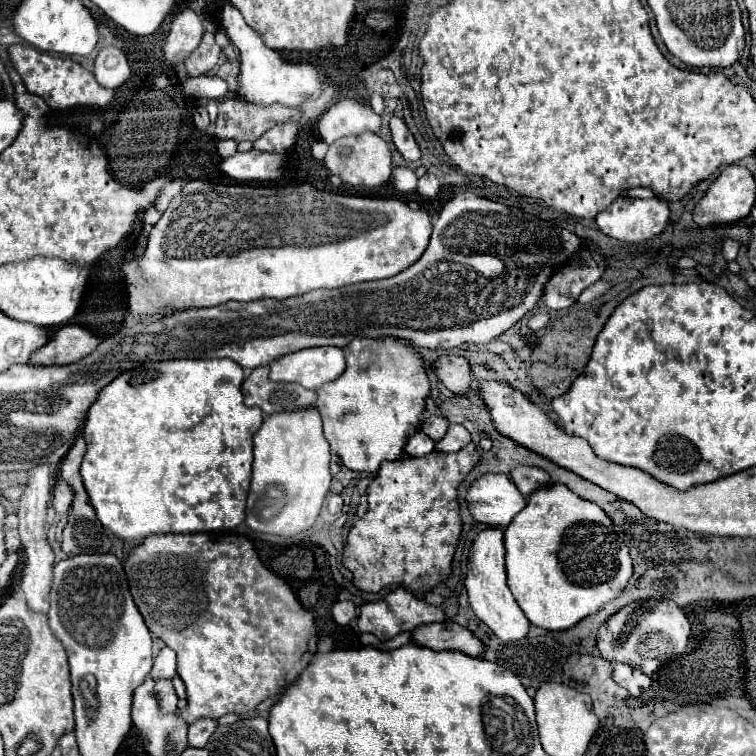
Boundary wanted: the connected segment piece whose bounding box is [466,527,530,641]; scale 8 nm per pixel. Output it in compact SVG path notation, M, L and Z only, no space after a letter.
M484 529L478 533L470 557L468 557L468 575L466 575L466 591L470 599L470 607L474 615L484 621L490 631L502 641L516 641L528 635L530 623L524 617L522 609L514 601L508 585L506 585L506 569L504 569L504 535L502 529Z

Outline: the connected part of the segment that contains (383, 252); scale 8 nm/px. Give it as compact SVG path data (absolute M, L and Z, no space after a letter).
M188 181L180 195L176 195L166 209L166 213L160 217L160 221L152 227L146 251L142 257L134 261L122 263L122 283L128 291L126 307L130 313L134 313L140 319L148 317L166 317L176 311L186 309L202 309L202 307L216 307L226 301L258 301L258 299L288 299L296 295L304 295L314 289L340 289L346 285L362 283L362 281L376 281L376 279L388 279L398 275L400 271L408 269L412 263L416 263L422 253L428 247L432 233L432 221L430 215L422 209L412 211L404 201L400 199L370 199L370 197L354 197L354 195L340 195L340 193L326 193L320 191L308 183L302 185L286 185L286 187L250 187L250 185L214 185L208 181Z

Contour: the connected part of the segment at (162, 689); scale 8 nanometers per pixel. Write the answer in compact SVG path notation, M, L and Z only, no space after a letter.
M160 679L154 687L156 691L156 697L158 697L158 703L162 707L162 711L166 713L174 713L176 711L176 705L178 705L178 695L174 691L174 685L170 679Z

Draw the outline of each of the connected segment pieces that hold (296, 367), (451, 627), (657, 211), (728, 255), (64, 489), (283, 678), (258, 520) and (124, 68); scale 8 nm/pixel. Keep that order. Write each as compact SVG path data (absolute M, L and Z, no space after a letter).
M314 347L310 351L298 351L278 359L270 365L270 379L294 381L306 389L318 389L324 383L334 381L346 369L344 351L338 347Z
M452 621L418 627L412 631L412 641L434 651L460 651L472 657L478 657L484 651L482 643L468 629Z
M618 197L596 217L602 233L624 243L644 243L666 229L670 217L668 203L658 199Z
M726 239L724 245L722 245L722 255L724 255L724 259L726 259L726 261L734 261L738 249L740 249L738 239Z
M58 479L56 487L54 487L54 509L56 509L56 513L58 515L66 513L70 503L72 503L72 499L74 499L72 487L64 479Z
M212 533L150 535L124 557L124 571L126 571L126 577L128 577L130 593L134 597L134 603L138 607L140 615L146 621L146 627L150 629L152 635L156 635L166 645L170 645L178 655L178 675L186 683L186 693L188 693L188 709L178 711L178 715L182 715L188 723L194 723L200 717L218 719L218 717L222 717L226 713L246 715L250 711L254 711L258 703L262 703L264 699L276 695L282 687L294 683L298 679L298 675L306 669L306 665L312 661L312 657L316 655L318 633L316 633L312 613L300 605L300 601L296 599L296 595L292 593L290 585L284 579L280 579L278 575L274 575L270 569L266 569L262 565L262 561L258 559L258 553L254 551L252 543L244 535L212 535Z
M316 409L286 411L264 417L262 427L254 435L254 465L252 465L252 483L246 505L246 525L252 531L272 533L272 535L298 535L308 531L324 505L324 499L330 491L330 447L322 433L322 419Z
M118 47L100 49L96 57L94 75L102 87L118 89L130 77L130 65L124 51L120 51Z

